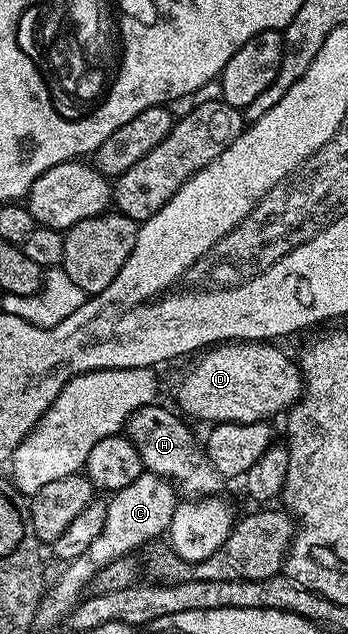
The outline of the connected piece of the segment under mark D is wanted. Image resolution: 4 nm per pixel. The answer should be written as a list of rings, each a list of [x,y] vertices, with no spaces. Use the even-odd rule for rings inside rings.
[[[225,342],[207,349],[196,358],[201,360],[191,361],[176,388],[179,411],[217,425],[259,424],[291,409],[302,395],[302,373],[299,363],[276,347],[272,342]]]

